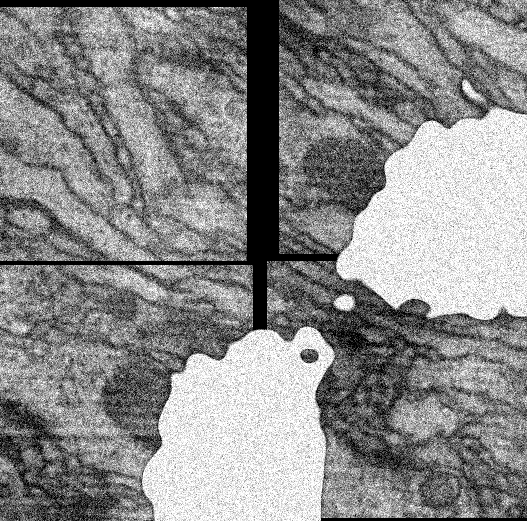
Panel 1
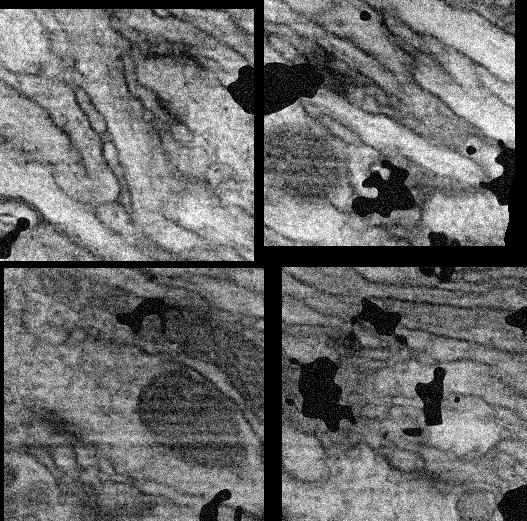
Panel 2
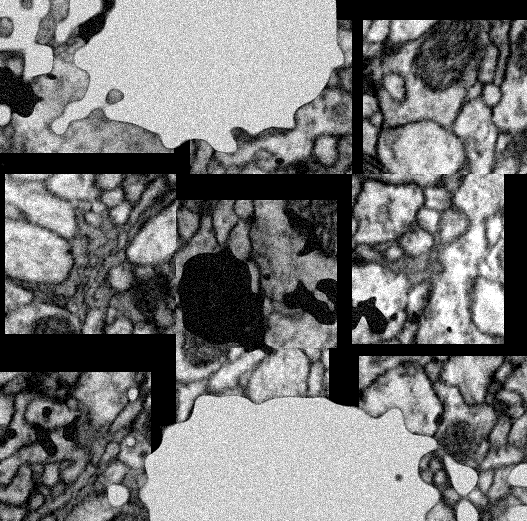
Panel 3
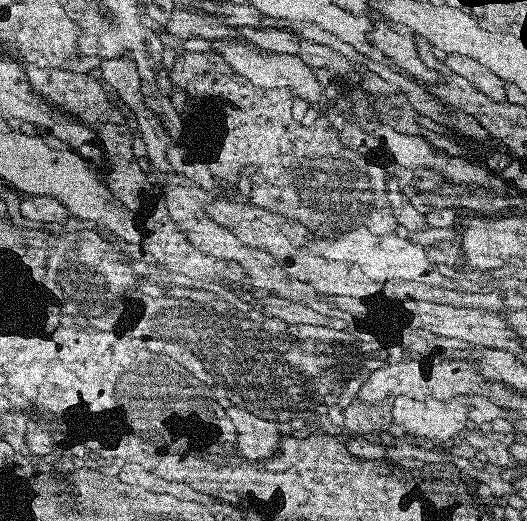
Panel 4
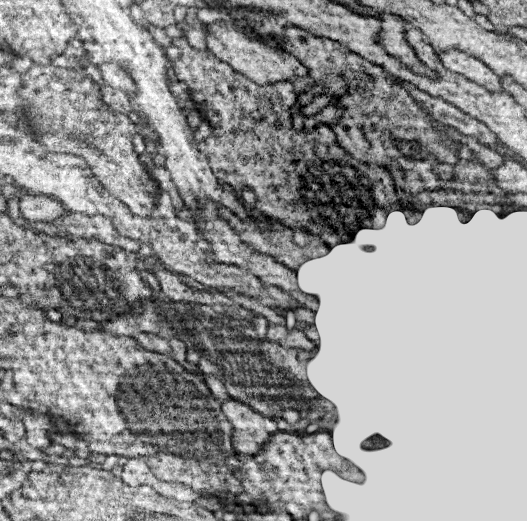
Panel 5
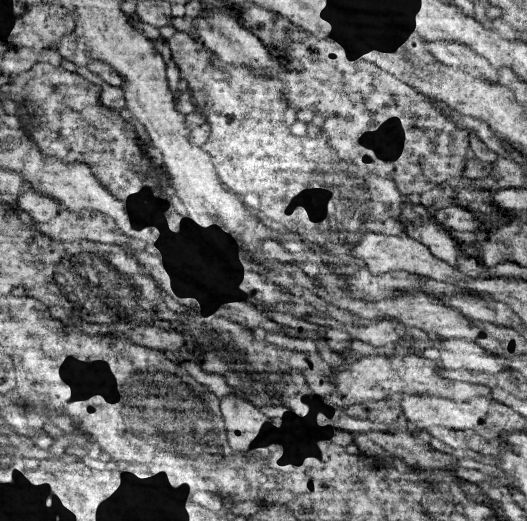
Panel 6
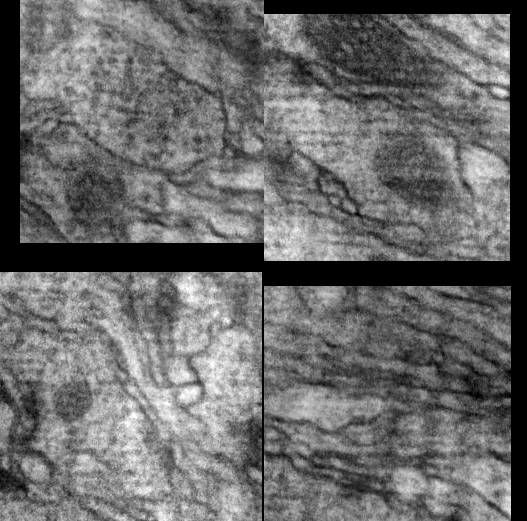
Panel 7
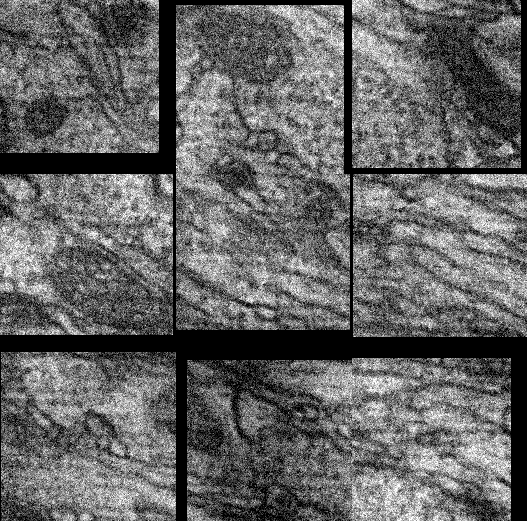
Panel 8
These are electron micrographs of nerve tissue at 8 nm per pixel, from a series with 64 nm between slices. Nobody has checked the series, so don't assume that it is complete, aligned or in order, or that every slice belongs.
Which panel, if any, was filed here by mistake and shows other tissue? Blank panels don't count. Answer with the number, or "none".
3

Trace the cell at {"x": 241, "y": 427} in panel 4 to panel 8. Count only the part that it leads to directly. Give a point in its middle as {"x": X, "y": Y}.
{"x": 254, "y": 414}

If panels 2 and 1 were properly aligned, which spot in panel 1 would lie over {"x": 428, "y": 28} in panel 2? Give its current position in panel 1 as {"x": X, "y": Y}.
{"x": 476, "y": 42}

